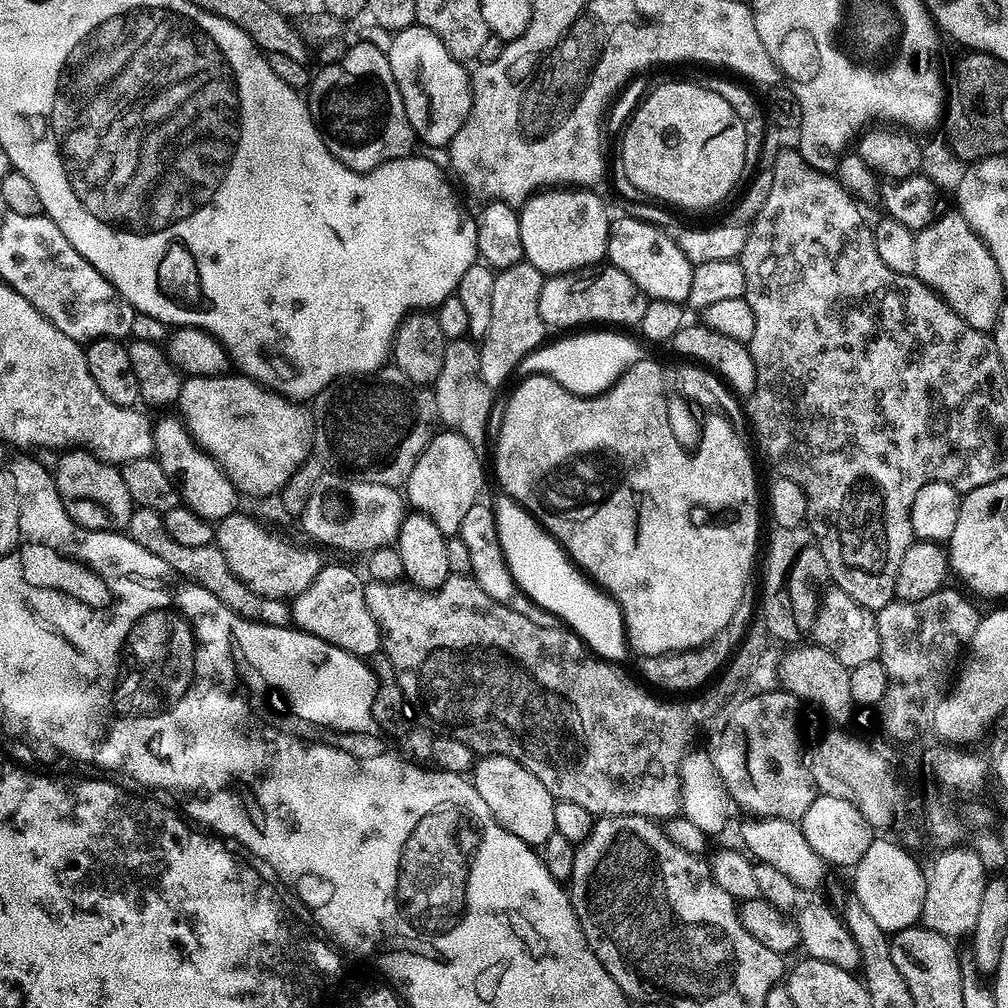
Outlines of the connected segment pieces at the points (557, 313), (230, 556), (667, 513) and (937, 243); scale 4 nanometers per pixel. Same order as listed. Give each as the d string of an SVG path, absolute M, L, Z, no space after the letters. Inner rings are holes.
M601 262L591 268L580 268L576 272L563 272L557 276L548 276L542 286L542 294L538 294L538 314L542 314L542 322L549 329L572 328L568 330L576 330L581 327L579 324L588 324L584 326L618 326L614 324L632 324L632 326L636 326L639 325L642 314L646 314L648 301L649 297L645 296L642 290L638 290L638 286L634 286L634 282L630 282L630 278L626 278L626 274L622 274L622 270L618 270L614 265L607 262Z
M238 510L218 521L214 528L214 544L222 550L226 566L230 566L230 570L234 570L236 577L246 582L254 594L275 600L288 602L301 596L318 578L322 567L315 547L303 548L300 544L291 544L286 537L271 532L266 525L251 520L244 510Z
M643 358L636 364L631 365L620 377L616 383L609 386L604 392L596 396L576 396L572 392L568 392L558 382L552 380L548 376L534 375L523 377L519 381L521 384L512 392L512 397L508 400L508 405L504 408L504 417L500 420L500 433L496 436L496 476L500 479L500 484L505 493L510 495L531 514L537 523L553 537L561 545L567 553L569 560L573 562L582 571L584 576L588 578L597 588L603 590L615 600L621 613L624 615L624 628L627 632L627 647L640 656L657 656L658 654L666 654L667 652L684 652L687 648L699 648L708 640L714 638L714 634L718 634L718 630L722 630L722 626L726 626L726 622L730 622L730 618L734 618L736 612L741 611L744 600L744 591L748 588L748 575L752 572L752 563L756 560L756 543L760 540L760 508L762 512L762 492L756 489L756 472L752 469L752 456L748 453L748 448L744 445L744 440L739 436L738 428L723 414L715 414L716 416L708 416L702 420L702 427L699 429L698 439L695 441L694 449L696 452L689 451L687 447L681 445L674 436L672 429L673 417L668 417L668 388L664 385L664 372L649 358Z
M951 210L945 216L937 215L932 223L916 233L914 242L914 266L915 275L933 292L942 297L946 303L956 311L961 318L974 330L982 330L991 333L999 317L1000 309L1006 304L1004 299L1004 288L1006 281L998 270L998 262L990 254L990 250L984 245L984 239L962 218L959 210Z

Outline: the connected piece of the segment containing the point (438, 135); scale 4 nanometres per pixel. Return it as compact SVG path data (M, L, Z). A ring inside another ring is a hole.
M415 23L409 28L403 28L402 31L395 33L391 40L392 45L387 45L386 48L390 70L394 70L394 82L402 94L406 118L414 130L415 139L419 143L421 140L428 148L442 148L451 144L454 134L458 134L458 130L470 114L472 81L469 69L464 69L467 67L461 61L455 60L443 42L421 24Z

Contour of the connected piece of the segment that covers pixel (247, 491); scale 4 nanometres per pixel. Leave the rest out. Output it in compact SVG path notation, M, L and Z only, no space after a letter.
M243 374L187 377L180 391L178 412L188 433L218 461L236 491L245 497L275 497L290 474L313 455L311 411Z

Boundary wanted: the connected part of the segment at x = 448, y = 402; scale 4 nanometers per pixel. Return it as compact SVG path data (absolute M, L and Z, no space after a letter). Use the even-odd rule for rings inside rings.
M471 339L448 341L446 354L442 358L442 370L434 385L434 407L439 423L445 429L462 434L470 446L483 449L488 436L488 419L492 416L493 389L486 386L480 373L480 349Z

